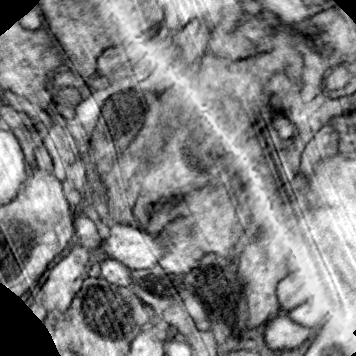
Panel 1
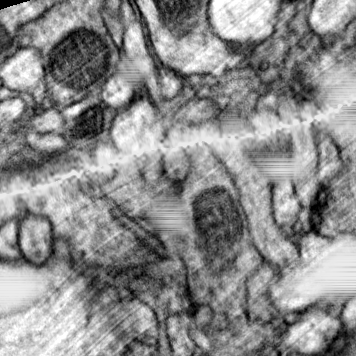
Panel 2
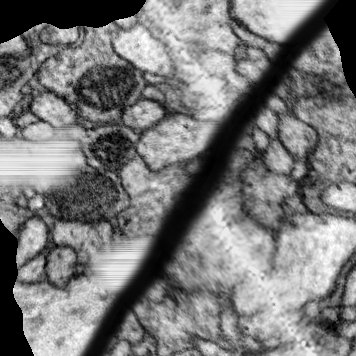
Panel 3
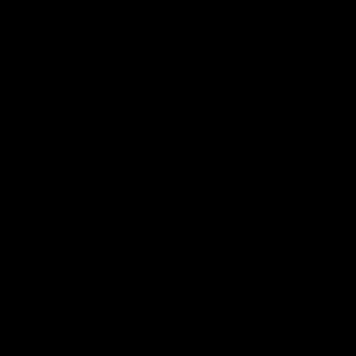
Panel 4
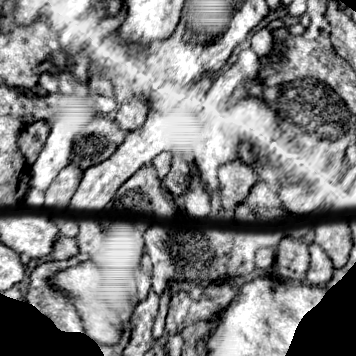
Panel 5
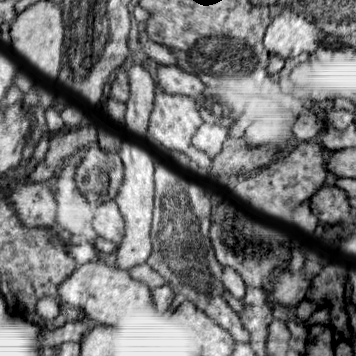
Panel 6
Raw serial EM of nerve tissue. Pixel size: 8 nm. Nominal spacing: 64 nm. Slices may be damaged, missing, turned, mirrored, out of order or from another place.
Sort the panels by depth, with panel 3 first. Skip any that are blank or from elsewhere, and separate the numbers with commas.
3, 1, 2, 5, 6

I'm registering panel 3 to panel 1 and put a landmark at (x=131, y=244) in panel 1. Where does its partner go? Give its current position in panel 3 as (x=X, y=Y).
(x=184, y=141)

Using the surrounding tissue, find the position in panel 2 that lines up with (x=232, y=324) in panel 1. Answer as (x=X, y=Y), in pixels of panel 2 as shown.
(x=19, y=166)

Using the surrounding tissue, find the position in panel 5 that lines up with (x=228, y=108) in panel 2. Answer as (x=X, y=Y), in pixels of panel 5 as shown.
(x=140, y=97)

